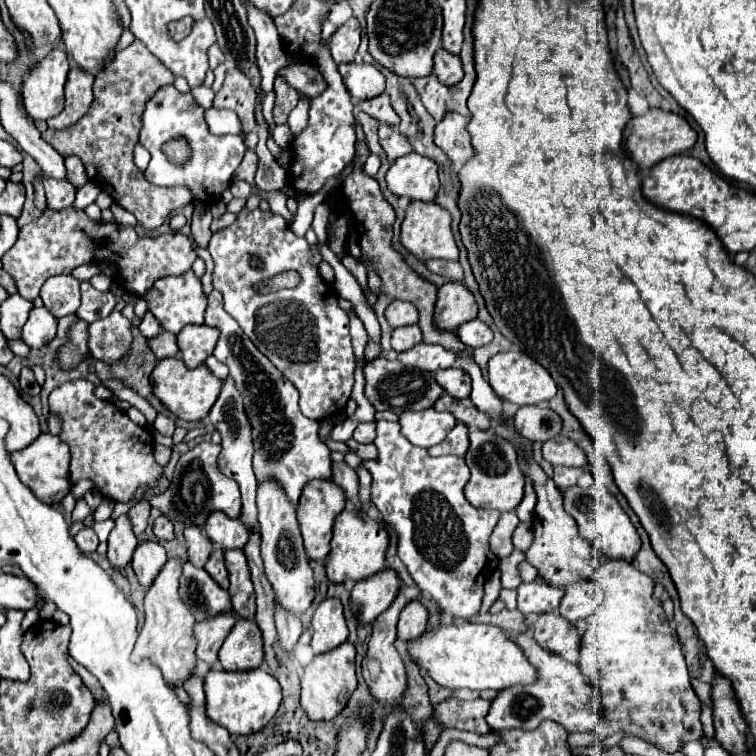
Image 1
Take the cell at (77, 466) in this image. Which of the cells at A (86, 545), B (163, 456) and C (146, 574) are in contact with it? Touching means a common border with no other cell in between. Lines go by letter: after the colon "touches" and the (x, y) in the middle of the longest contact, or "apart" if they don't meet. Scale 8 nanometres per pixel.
A: apart
B: touches (154, 456)
C: apart

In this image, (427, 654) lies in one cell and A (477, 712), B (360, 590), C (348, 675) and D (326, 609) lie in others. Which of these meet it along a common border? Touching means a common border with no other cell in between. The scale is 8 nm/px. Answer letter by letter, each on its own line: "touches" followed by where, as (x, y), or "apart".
A: touches (471, 699)
B: apart
C: apart
D: apart

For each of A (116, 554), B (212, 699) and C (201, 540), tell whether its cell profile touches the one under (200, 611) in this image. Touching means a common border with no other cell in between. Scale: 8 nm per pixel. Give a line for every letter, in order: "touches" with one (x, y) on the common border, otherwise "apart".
A: apart
B: apart
C: touches (195, 565)

